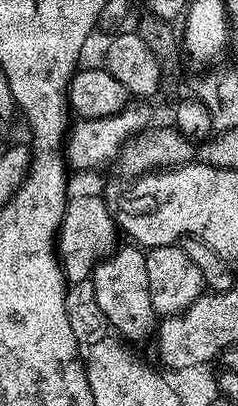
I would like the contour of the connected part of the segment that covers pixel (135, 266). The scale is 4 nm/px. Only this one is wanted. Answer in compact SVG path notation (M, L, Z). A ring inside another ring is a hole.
M121 244L103 261L98 261L90 280L94 287L94 299L98 299L98 307L102 307L102 315L106 315L109 326L115 332L117 329L116 333L121 338L129 337L132 341L140 341L143 337L153 336L158 325L158 315L150 303L150 283L146 283L145 250L135 244L127 244Z

